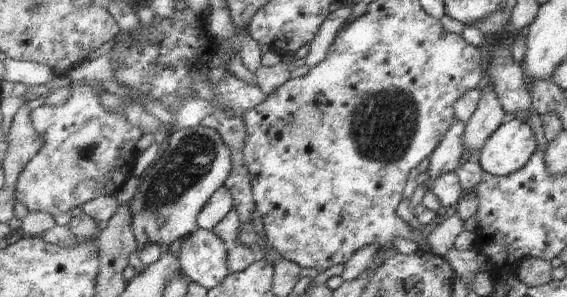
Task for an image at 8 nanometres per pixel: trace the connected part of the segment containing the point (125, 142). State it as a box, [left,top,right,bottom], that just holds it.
[17,84,144,216]

